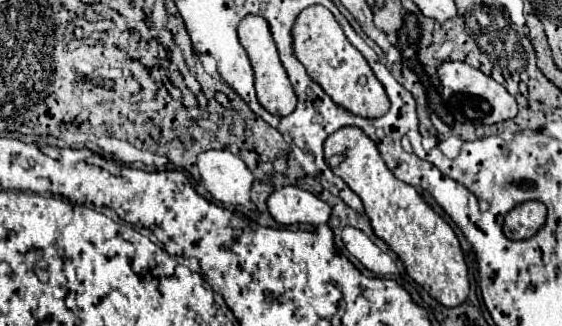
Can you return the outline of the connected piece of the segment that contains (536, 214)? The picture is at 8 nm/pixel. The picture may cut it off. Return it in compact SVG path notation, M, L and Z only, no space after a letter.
M523 202L515 206L507 216L503 224L503 234L509 240L525 240L531 238L543 224L545 224L545 206L541 202Z

